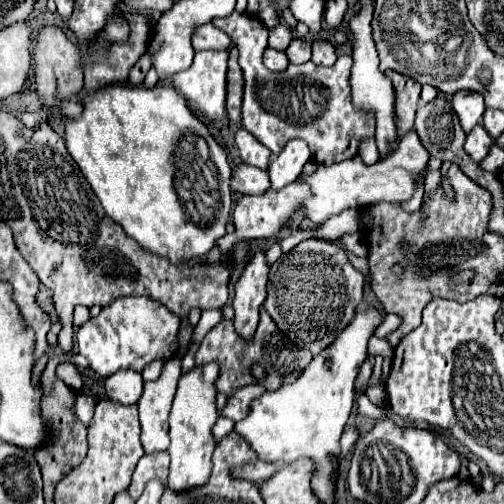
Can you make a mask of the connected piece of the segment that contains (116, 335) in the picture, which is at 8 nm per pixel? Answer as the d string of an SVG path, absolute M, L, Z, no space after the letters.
M119 297L101 313L79 327L77 351L89 361L89 367L103 379L111 377L119 369L143 371L151 359L169 359L177 353L179 317L165 305L149 297Z

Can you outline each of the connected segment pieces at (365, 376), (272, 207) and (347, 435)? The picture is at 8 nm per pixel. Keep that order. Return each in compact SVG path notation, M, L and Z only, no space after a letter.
M370 360L365 361L365 363L361 366L360 372L355 380L355 390L362 390L368 383L371 374L372 374L373 365Z
M293 181L291 185L273 191L269 189L267 195L261 197L241 197L235 205L233 211L233 223L237 227L237 233L225 234L218 239L217 245L220 251L228 253L235 244L235 239L249 239L249 235L255 235L255 239L267 239L267 237L275 237L287 223L289 219L301 211L301 205L311 197L311 189L307 183L303 181Z
M347 427L345 429L345 433L343 433L343 437L341 437L341 453L339 453L339 461L349 453L349 449L351 449L351 445L357 441L357 431L355 431L355 427Z

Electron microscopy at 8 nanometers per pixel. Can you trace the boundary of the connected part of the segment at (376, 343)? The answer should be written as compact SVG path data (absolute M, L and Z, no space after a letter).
M373 337L371 343L369 343L369 353L371 355L381 355L385 359L391 359L393 357L393 347L387 339L381 339L381 337Z

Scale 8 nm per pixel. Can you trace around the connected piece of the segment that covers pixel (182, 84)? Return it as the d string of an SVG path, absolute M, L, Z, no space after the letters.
M197 51L194 54L192 65L185 71L179 71L173 77L173 87L187 97L187 103L193 113L205 117L211 123L227 125L227 62L228 51Z

